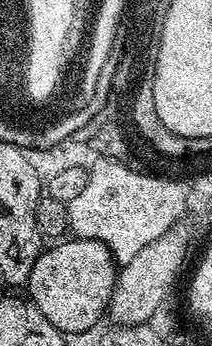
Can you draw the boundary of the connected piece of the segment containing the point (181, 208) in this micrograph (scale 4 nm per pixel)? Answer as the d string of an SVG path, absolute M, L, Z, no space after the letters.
M109 157L95 160L87 170L85 189L67 203L70 233L77 238L105 244L119 264L133 260L141 248L165 236L188 206L183 202L183 190L171 186L171 176L158 178L147 173L131 170Z

